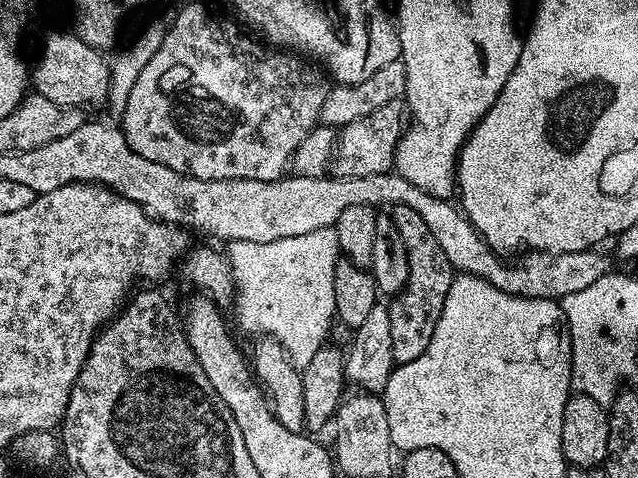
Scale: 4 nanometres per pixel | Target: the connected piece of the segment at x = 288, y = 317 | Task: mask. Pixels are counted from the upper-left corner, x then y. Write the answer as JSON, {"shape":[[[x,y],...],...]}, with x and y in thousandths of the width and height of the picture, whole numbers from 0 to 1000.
{"shape":[[[502,479],[483,483],[480,492],[458,492],[458,500],[433,500],[426,508],[392,508],[364,504],[353,515],[354,546],[367,586],[367,663],[386,697],[422,701],[444,715],[459,745],[478,751],[503,726],[517,697],[517,678],[525,678],[524,561],[533,544],[527,483]]]}

